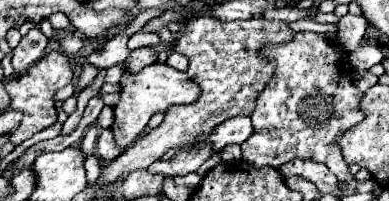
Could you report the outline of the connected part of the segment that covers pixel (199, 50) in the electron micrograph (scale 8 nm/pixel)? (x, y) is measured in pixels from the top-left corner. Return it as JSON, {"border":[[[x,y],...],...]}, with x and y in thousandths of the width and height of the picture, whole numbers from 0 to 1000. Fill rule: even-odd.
{"border":[[[504,90],[483,109],[483,159],[452,209],[447,249],[483,289],[478,368],[514,428],[514,488],[494,517],[437,527],[422,567],[422,597],[406,637],[365,667],[344,716],[334,716],[298,796],[288,796],[252,915],[293,905],[319,886],[344,846],[370,846],[380,816],[406,796],[437,736],[463,736],[463,716],[494,716],[524,657],[545,657],[545,637],[602,577],[643,577],[653,547],[658,478],[668,438],[699,378],[699,318],[689,299],[668,299],[658,259],[684,209],[740,209],[751,189],[751,149],[740,119],[720,100],[596,100],[576,109],[576,129],[545,90]]]}

